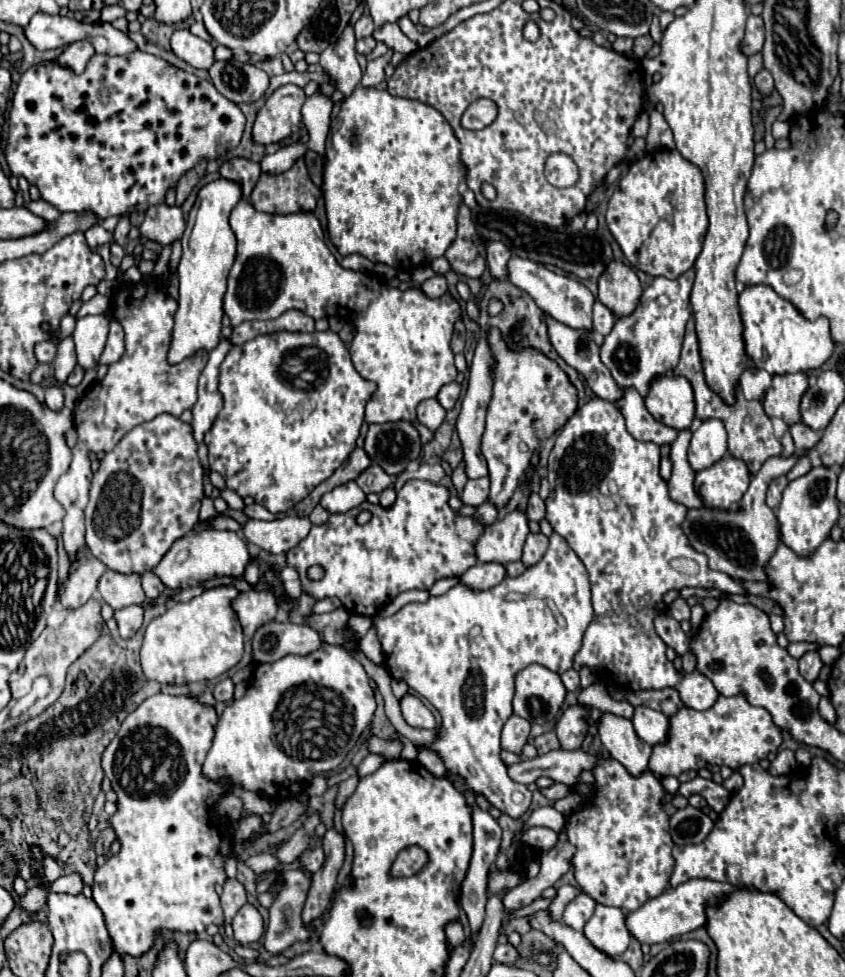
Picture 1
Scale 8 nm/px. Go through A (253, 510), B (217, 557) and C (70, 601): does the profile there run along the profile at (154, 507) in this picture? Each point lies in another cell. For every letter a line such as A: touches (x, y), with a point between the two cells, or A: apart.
A: apart
B: touches (170, 547)
C: touches (99, 559)

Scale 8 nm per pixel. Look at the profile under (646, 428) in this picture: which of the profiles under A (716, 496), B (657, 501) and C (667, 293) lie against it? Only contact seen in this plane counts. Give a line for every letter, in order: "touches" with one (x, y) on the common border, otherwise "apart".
A: apart
B: touches (630, 432)
C: touches (635, 391)

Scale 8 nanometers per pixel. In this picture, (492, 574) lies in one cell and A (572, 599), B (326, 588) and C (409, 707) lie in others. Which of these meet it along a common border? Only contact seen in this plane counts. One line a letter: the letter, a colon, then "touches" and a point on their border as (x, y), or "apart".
A: touches (482, 589)
B: touches (468, 568)
C: apart

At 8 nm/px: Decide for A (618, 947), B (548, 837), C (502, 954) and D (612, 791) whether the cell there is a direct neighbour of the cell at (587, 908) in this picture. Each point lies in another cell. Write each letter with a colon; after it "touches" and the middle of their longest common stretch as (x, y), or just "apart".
A: touches (590, 917)
B: apart
C: apart
D: touches (590, 896)

